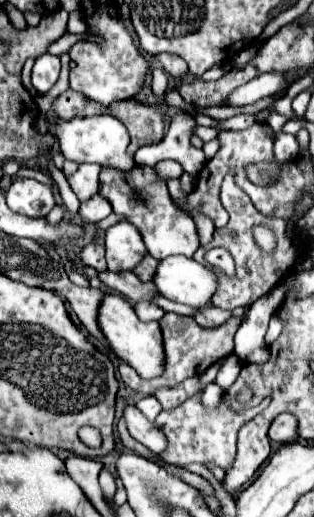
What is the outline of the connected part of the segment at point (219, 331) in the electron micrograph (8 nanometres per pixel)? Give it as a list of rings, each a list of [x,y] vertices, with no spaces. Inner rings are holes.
[[[167,312],[161,320],[159,326],[163,330],[163,348],[165,348],[165,366],[163,366],[163,374],[159,378],[153,380],[143,380],[129,364],[121,362],[119,366],[119,374],[121,380],[135,392],[141,392],[145,396],[153,396],[157,390],[161,388],[173,388],[181,382],[185,382],[191,376],[199,376],[203,374],[211,364],[215,364],[219,358],[227,356],[233,350],[233,336],[239,328],[243,318],[229,318],[229,322],[221,324],[215,330],[207,330],[203,326],[197,326],[197,322],[191,316],[181,316],[175,312]]]

